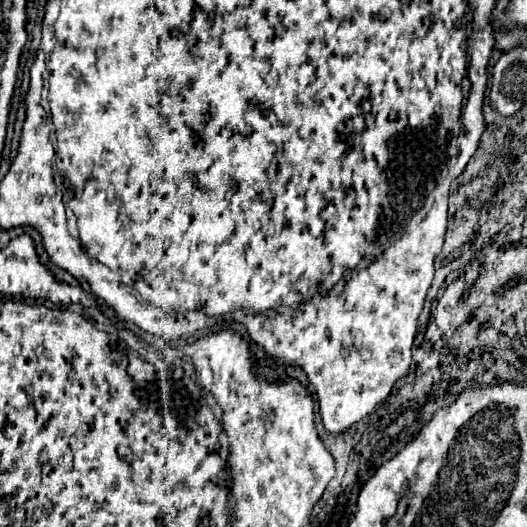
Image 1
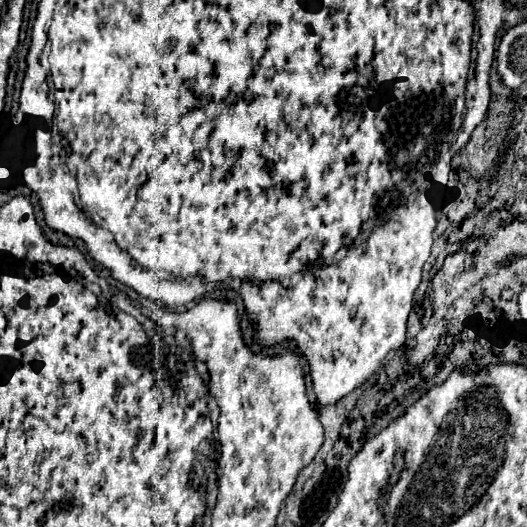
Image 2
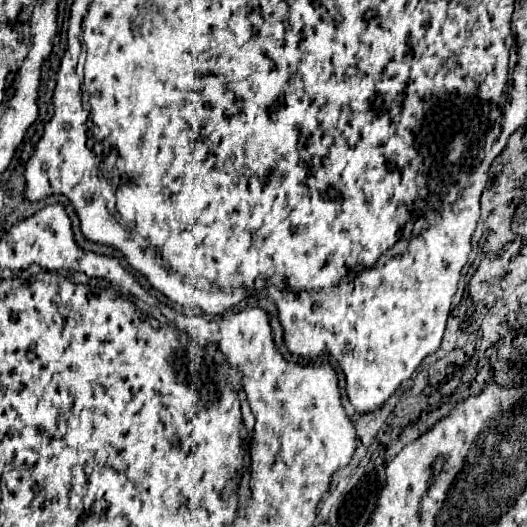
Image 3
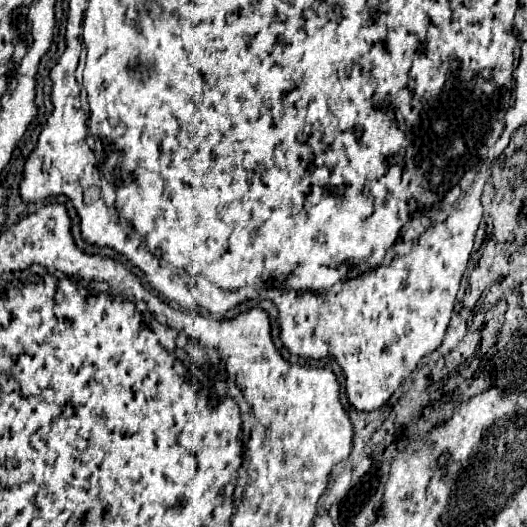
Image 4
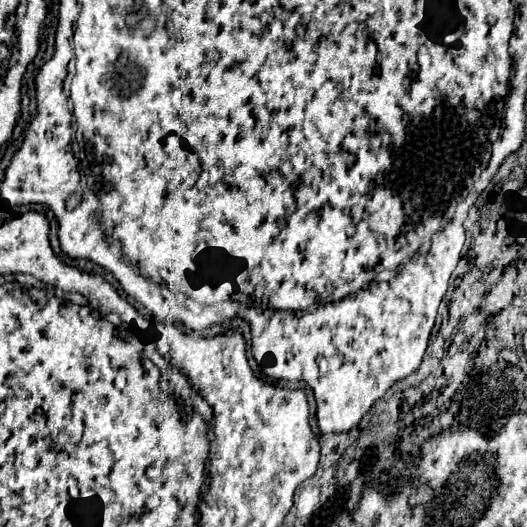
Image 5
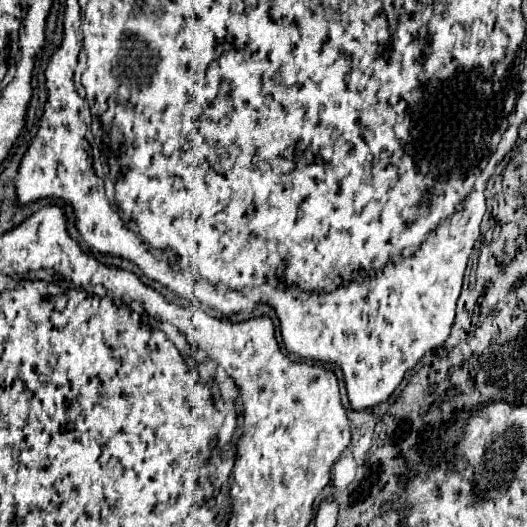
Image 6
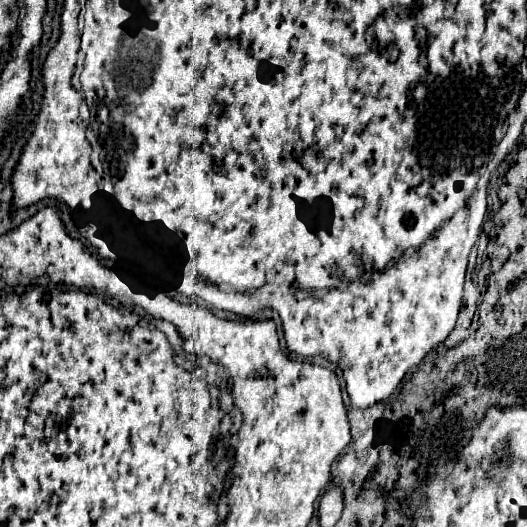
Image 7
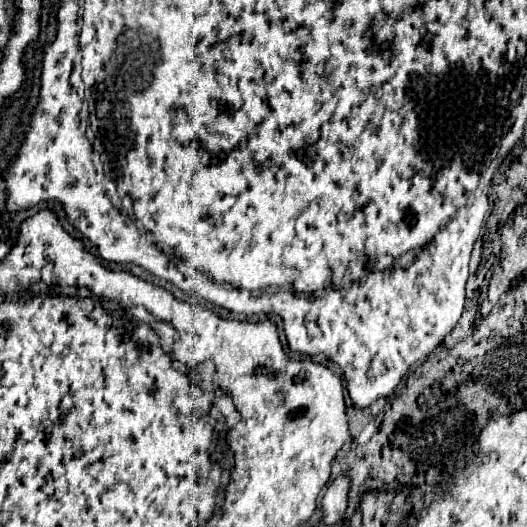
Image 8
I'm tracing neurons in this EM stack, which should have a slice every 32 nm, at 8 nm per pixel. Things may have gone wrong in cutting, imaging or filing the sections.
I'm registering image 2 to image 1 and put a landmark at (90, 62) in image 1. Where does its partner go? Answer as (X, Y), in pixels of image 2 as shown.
(94, 25)

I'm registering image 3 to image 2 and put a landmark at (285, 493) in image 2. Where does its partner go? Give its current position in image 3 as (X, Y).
(320, 501)

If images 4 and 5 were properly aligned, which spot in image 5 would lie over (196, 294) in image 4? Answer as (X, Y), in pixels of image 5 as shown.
(172, 308)

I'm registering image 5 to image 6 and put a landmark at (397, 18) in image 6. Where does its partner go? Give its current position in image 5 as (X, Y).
(388, 44)

